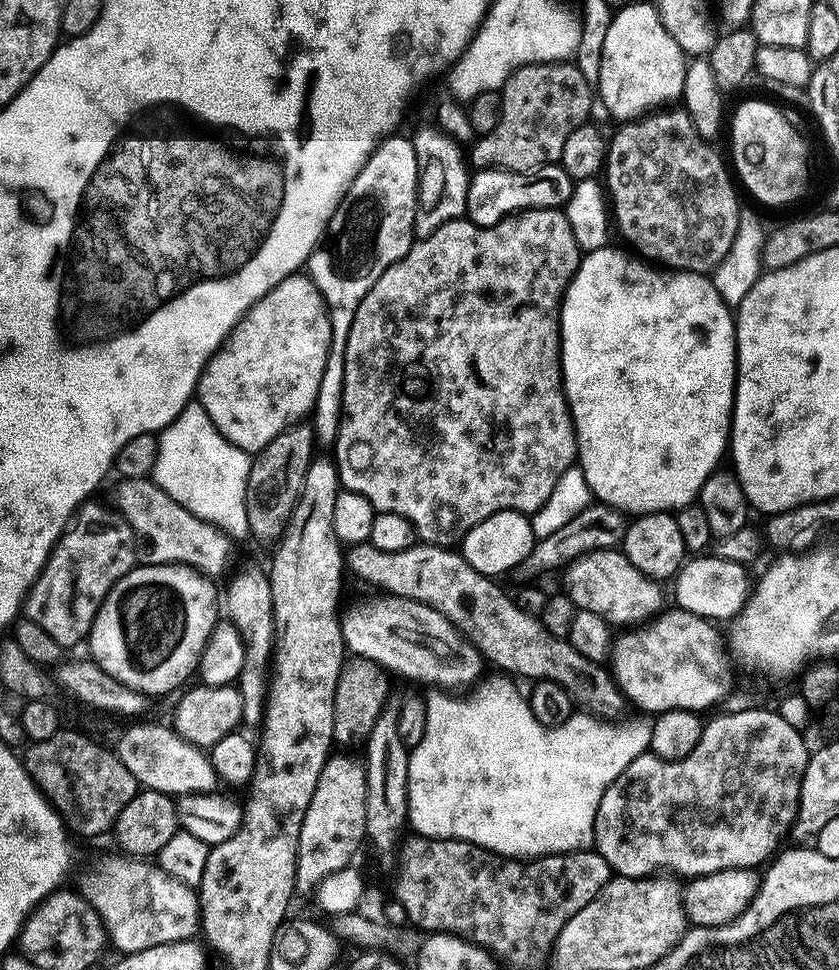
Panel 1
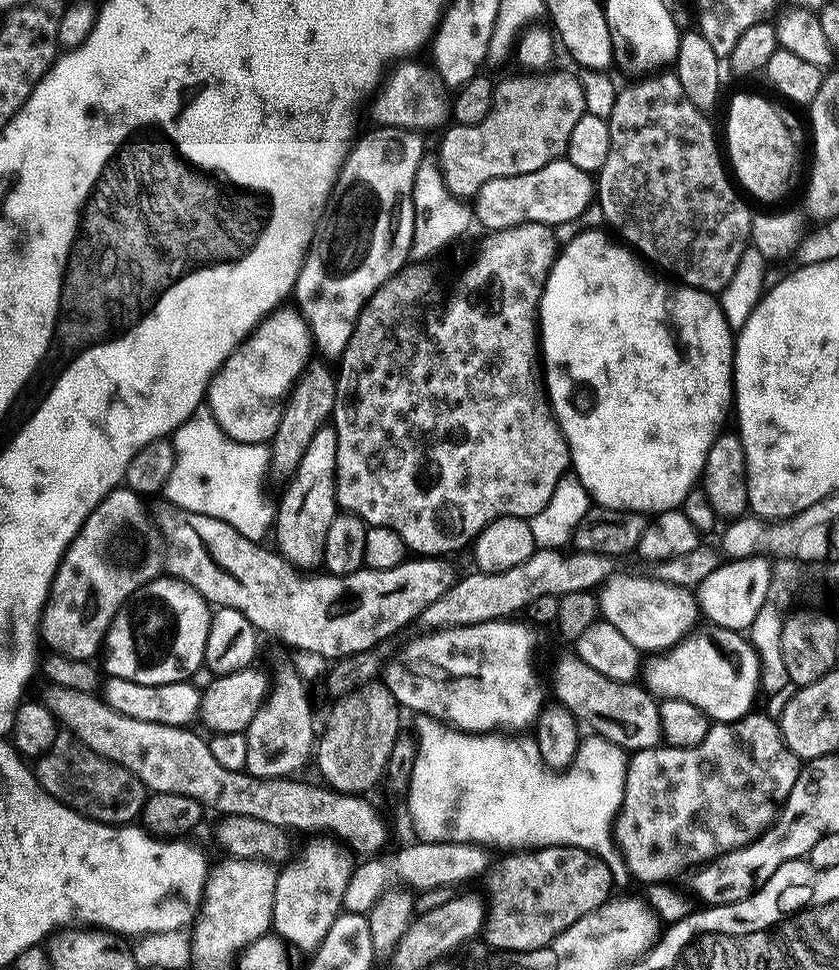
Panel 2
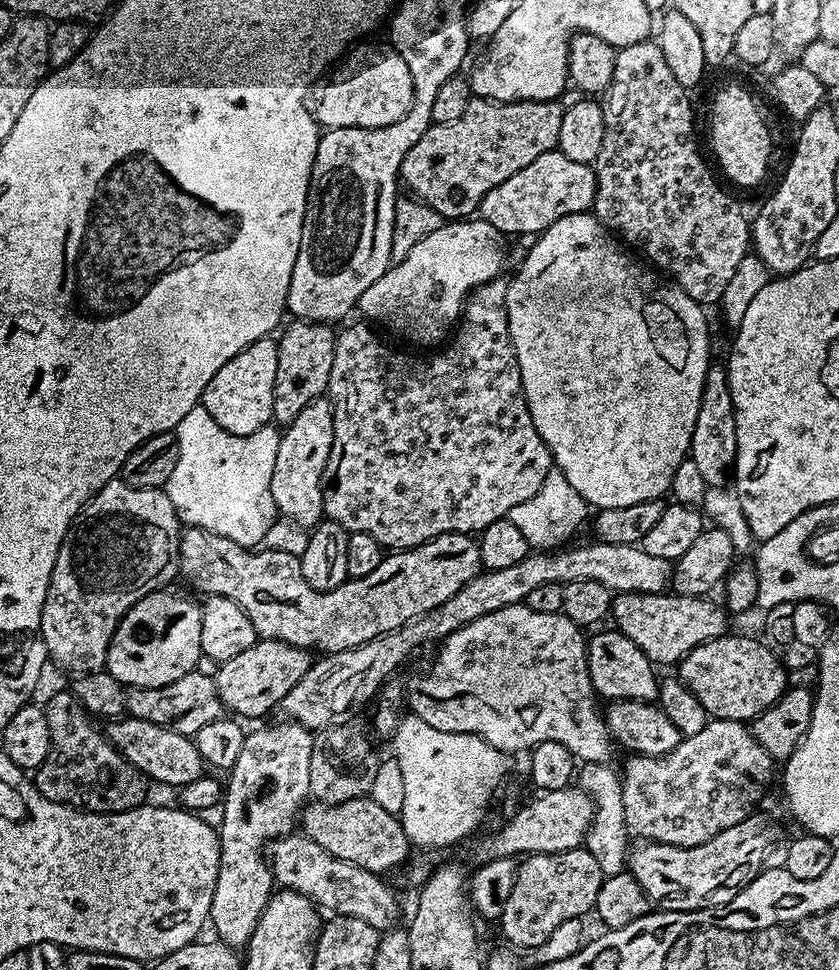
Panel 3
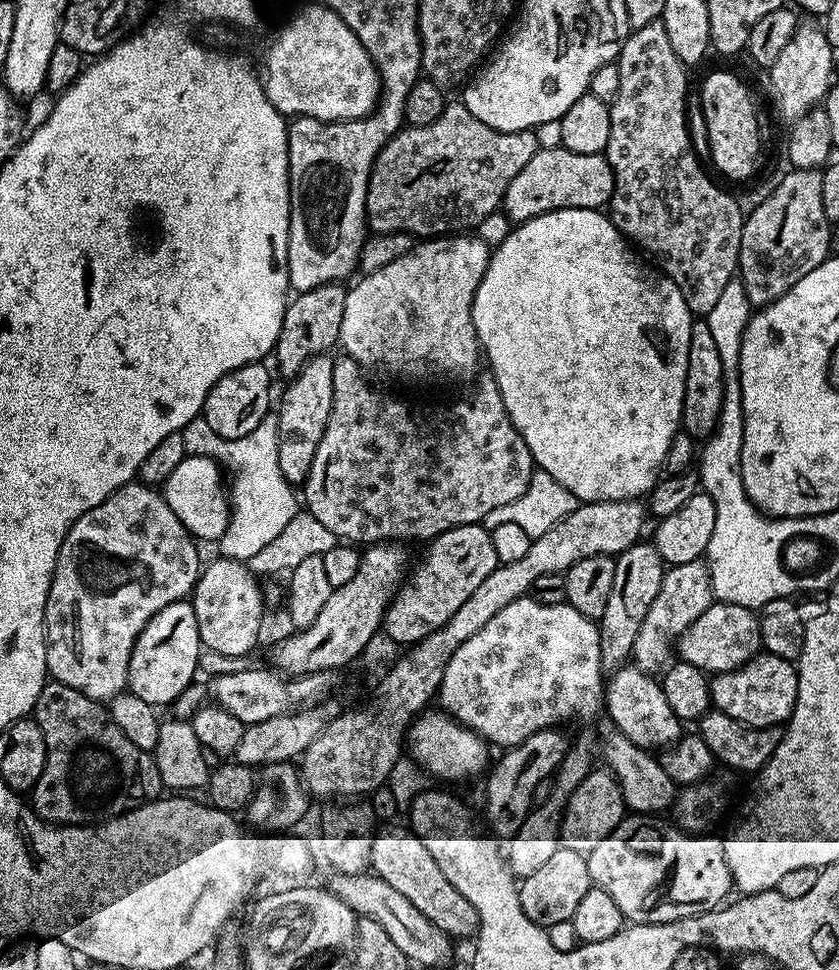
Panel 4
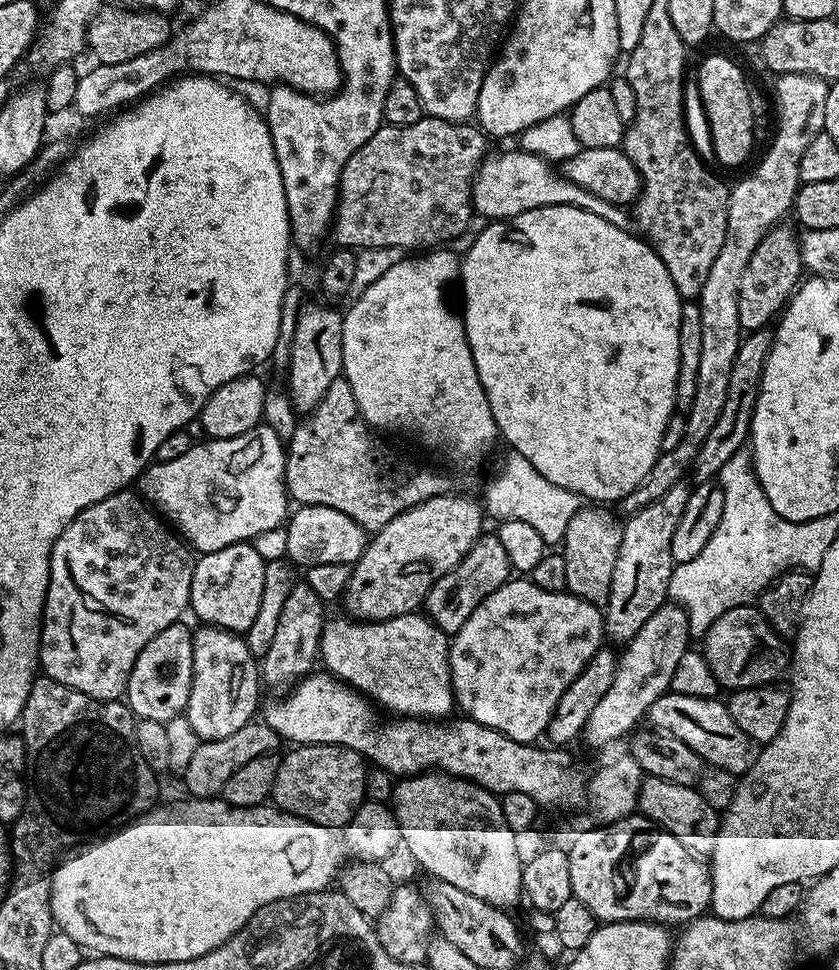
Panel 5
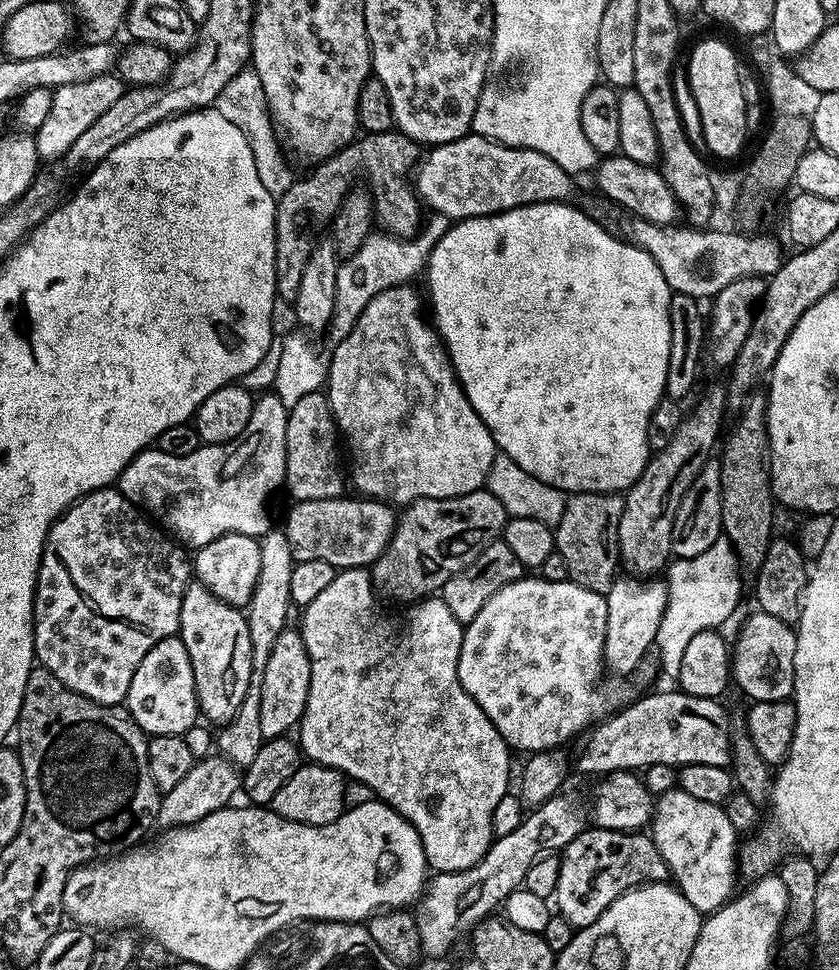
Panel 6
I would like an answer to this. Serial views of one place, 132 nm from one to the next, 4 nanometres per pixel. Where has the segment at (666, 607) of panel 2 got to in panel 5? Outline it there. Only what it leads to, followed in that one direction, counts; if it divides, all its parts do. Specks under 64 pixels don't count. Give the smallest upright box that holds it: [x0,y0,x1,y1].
[702,604,790,690]

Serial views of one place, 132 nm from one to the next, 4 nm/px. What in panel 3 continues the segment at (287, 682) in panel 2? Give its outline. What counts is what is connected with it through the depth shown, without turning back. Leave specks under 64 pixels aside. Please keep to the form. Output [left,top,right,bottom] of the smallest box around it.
[208,722,313,950]

